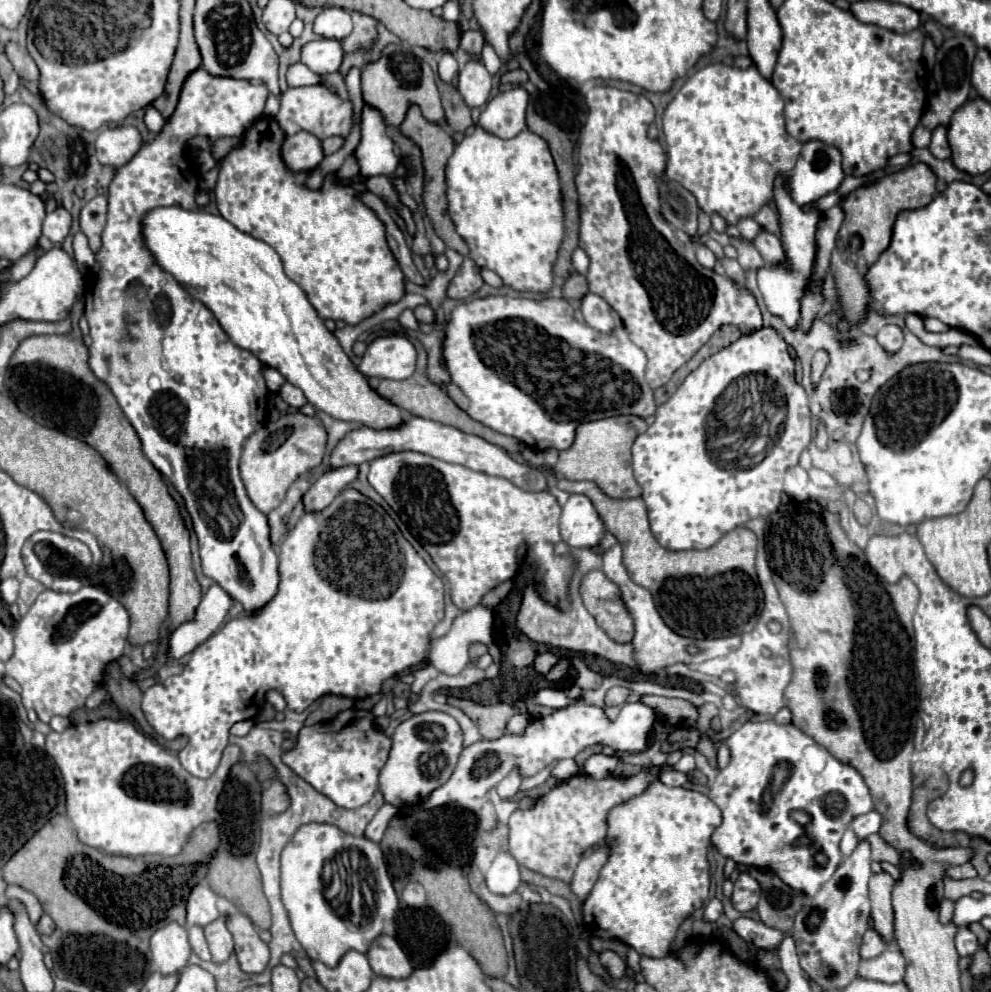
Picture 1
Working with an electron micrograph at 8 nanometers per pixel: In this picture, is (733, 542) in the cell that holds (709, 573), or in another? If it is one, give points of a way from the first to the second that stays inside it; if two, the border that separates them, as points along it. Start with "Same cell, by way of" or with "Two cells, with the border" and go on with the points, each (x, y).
Same cell, by way of (726, 561)

